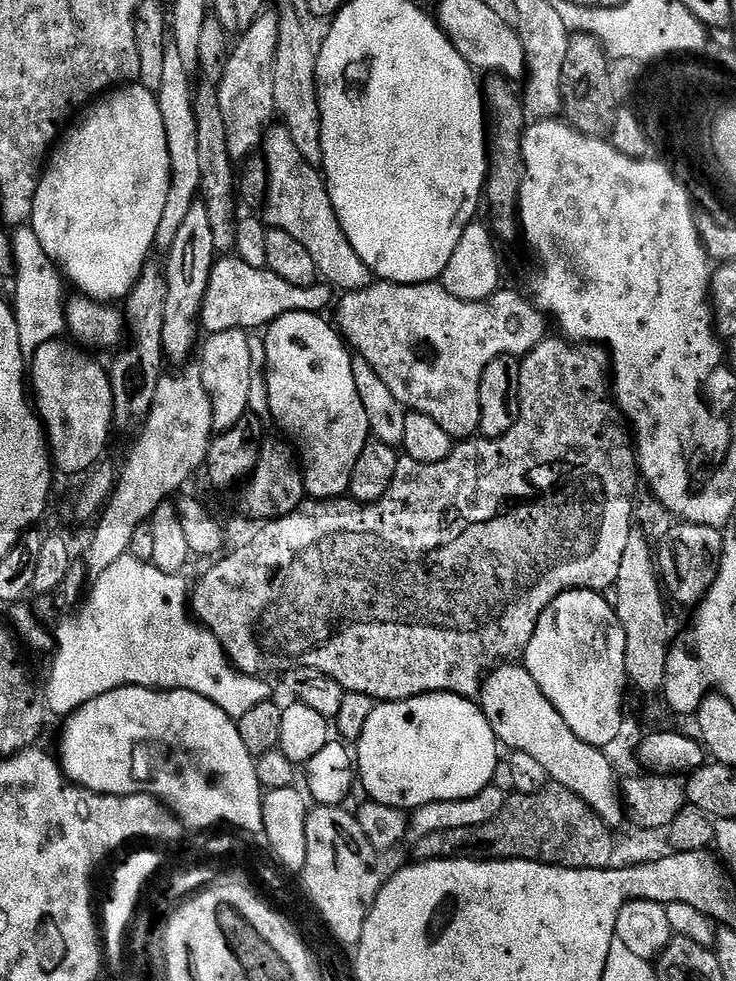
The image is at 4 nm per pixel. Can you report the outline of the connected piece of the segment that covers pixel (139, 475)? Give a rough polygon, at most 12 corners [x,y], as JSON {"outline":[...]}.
{"outline":[[199,367],[160,377],[95,521],[89,577],[205,467],[213,406]]}

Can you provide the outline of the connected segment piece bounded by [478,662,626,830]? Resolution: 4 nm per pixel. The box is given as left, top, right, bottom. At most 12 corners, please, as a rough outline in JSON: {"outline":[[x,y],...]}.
{"outline":[[523,663],[493,668],[478,703],[505,749],[609,828],[626,813],[611,762],[582,742]]}

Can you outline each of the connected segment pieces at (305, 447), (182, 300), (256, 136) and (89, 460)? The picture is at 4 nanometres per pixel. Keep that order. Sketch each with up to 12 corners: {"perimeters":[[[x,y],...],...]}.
{"perimeters":[[[263,333],[268,410],[305,493],[347,493],[370,442],[343,339]],[[197,202],[167,249],[164,355],[183,365],[218,259]],[[279,15],[231,45],[216,93],[226,146],[243,162],[276,116]],[[51,340],[30,392],[55,471],[87,473],[114,429],[103,363]]]}

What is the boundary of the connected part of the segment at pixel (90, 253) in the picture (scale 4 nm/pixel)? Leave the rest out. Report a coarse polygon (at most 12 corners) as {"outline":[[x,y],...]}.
{"outline":[[111,89],[51,153],[30,226],[97,302],[154,252],[156,94]]}

